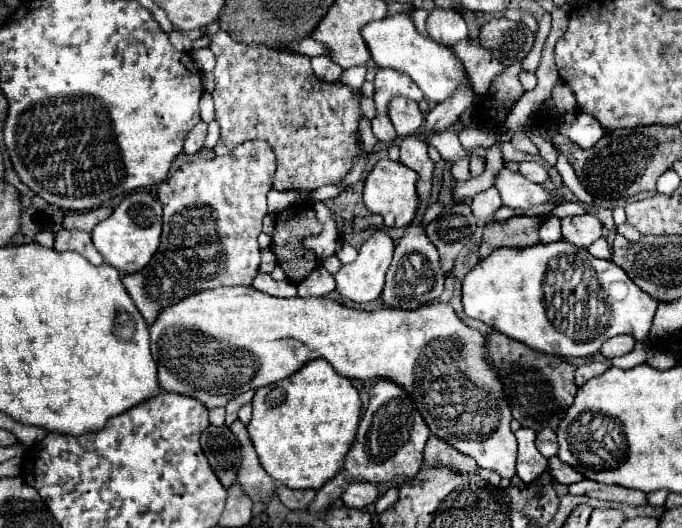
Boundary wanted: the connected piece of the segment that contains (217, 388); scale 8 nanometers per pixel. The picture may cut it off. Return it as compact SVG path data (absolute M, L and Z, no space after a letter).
M224 286L192 294L192 298L184 298L184 302L176 306L168 306L168 310L150 326L150 348L158 364L160 388L188 394L204 402L208 410L226 406L230 398L246 390L258 390L280 382L300 370L306 362L324 358L344 378L384 378L396 382L414 400L436 438L462 454L472 456L480 468L492 468L502 478L512 478L516 474L518 442L510 430L512 412L504 398L504 384L486 358L486 346L486 334L464 324L450 304L428 304L418 310L382 306L366 312L348 308L328 296L274 298L252 286Z

